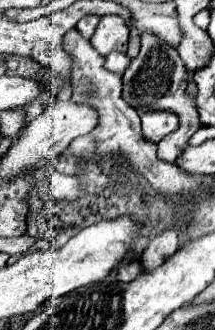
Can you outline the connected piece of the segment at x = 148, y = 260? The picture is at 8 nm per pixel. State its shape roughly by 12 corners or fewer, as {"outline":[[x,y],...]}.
{"outline":[[174,229],[156,235],[142,253],[144,271],[152,271],[178,251]]}

